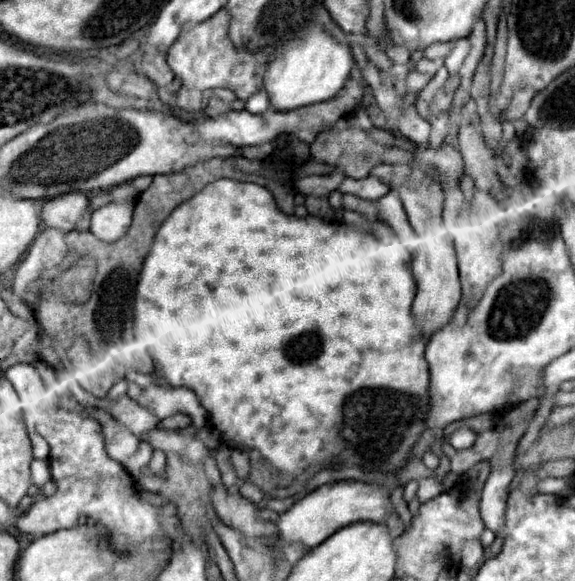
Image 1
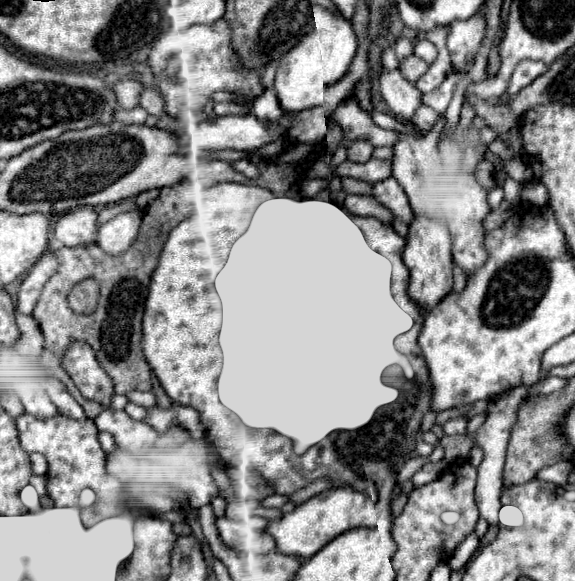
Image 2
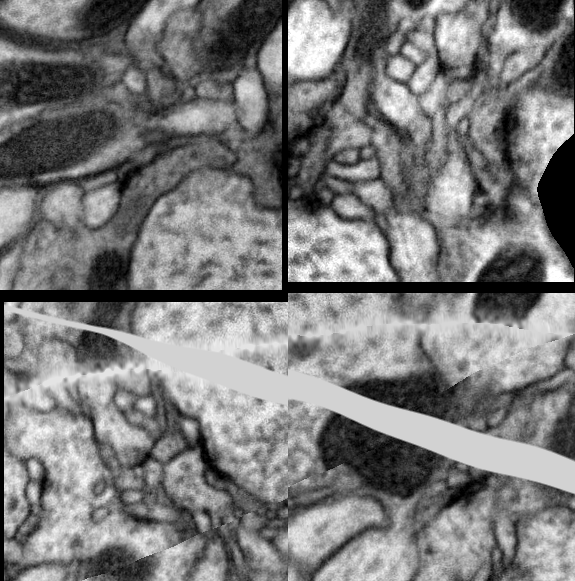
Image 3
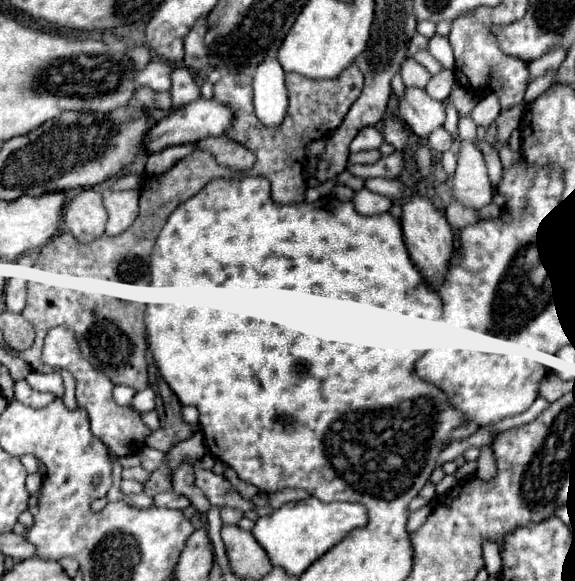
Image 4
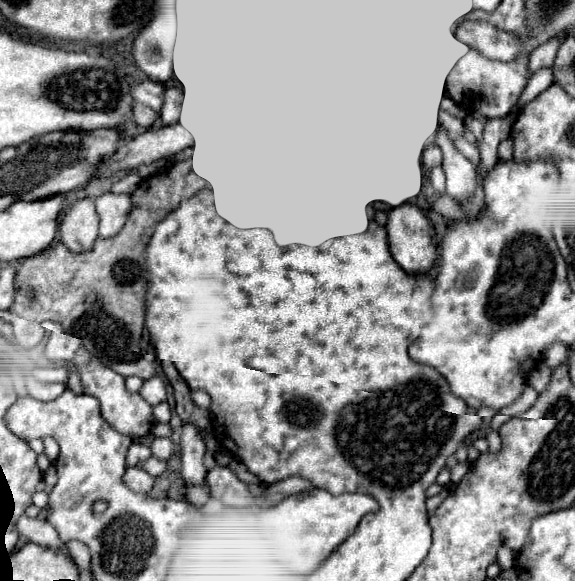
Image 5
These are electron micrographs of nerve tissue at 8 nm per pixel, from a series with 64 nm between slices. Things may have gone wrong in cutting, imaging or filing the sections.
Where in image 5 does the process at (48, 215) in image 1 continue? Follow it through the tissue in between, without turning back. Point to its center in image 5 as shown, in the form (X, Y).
(80, 228)

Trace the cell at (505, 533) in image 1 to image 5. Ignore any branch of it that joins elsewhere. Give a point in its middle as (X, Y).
(552, 568)

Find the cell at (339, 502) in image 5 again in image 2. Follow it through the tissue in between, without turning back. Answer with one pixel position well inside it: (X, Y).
(310, 526)

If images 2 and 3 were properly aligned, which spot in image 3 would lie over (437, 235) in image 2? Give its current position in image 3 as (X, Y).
(424, 238)

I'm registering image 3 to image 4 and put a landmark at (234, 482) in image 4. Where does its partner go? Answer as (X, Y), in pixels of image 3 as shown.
(234, 497)

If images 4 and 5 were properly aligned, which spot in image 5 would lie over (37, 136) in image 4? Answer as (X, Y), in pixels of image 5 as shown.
(27, 145)

